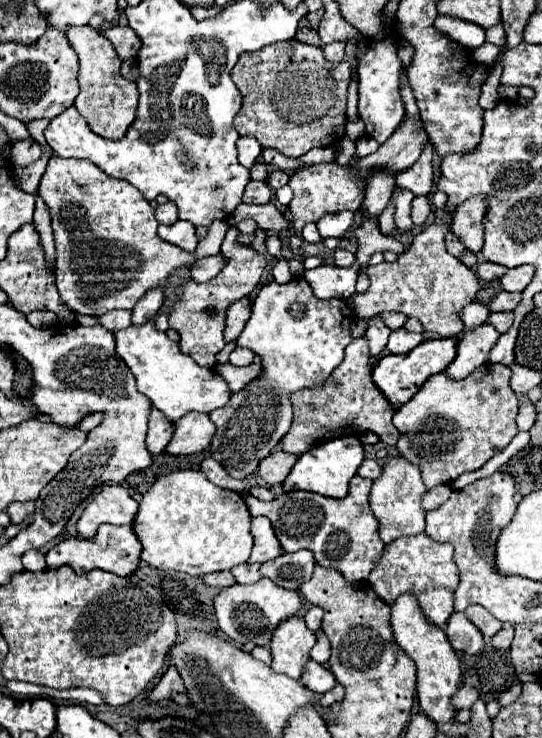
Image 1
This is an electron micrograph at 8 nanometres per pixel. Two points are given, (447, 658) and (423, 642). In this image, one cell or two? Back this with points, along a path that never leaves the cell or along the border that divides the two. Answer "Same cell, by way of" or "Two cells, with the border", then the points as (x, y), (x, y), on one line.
Same cell, by way of (429, 644)

